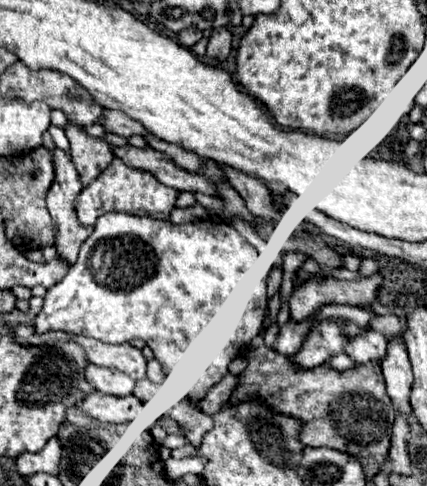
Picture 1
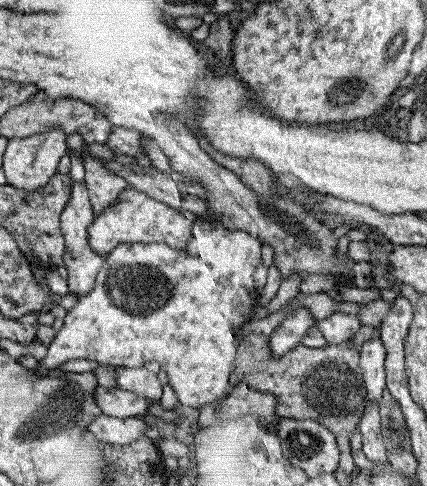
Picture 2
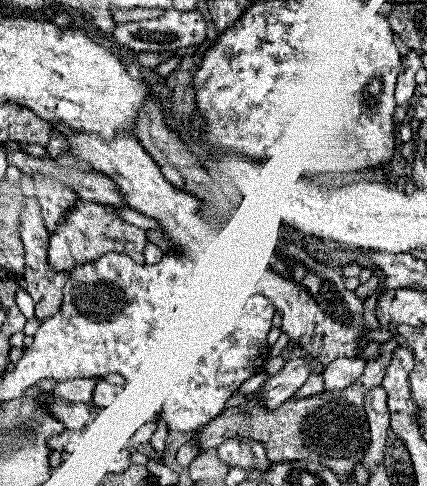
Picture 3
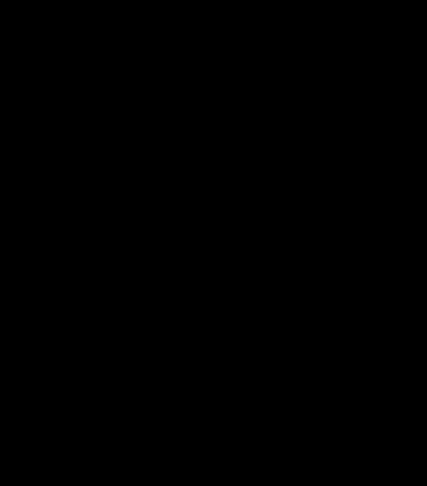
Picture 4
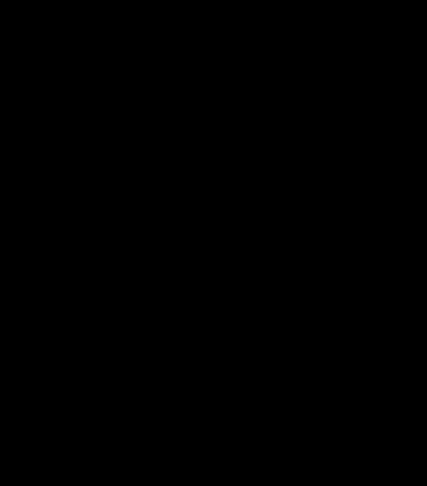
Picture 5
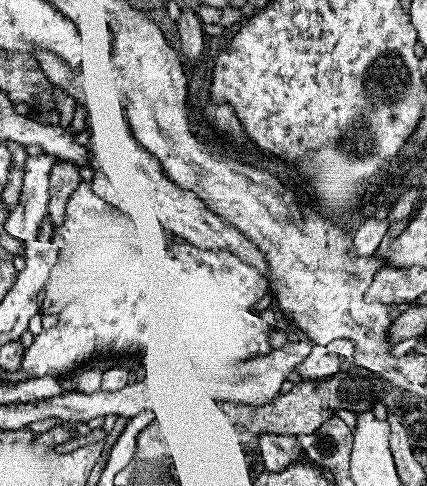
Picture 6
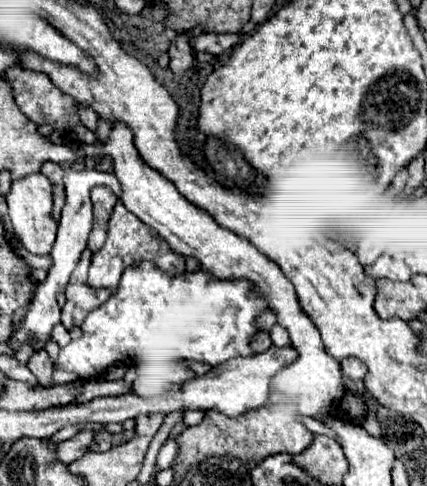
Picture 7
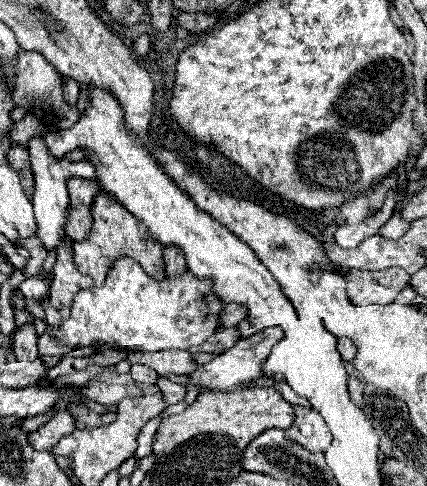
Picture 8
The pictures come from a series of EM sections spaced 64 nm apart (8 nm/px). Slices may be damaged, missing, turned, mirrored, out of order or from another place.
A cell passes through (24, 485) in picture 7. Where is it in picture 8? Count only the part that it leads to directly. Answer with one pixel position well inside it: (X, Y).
(0, 482)

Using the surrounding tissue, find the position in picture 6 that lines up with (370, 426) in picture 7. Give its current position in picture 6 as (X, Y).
(370, 403)

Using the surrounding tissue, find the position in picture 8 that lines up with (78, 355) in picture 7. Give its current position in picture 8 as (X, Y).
(64, 332)

